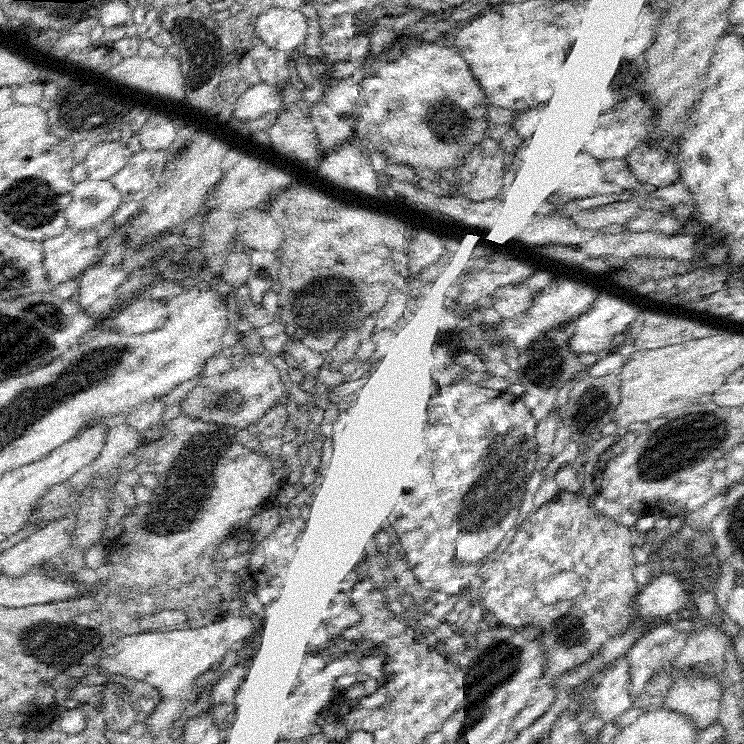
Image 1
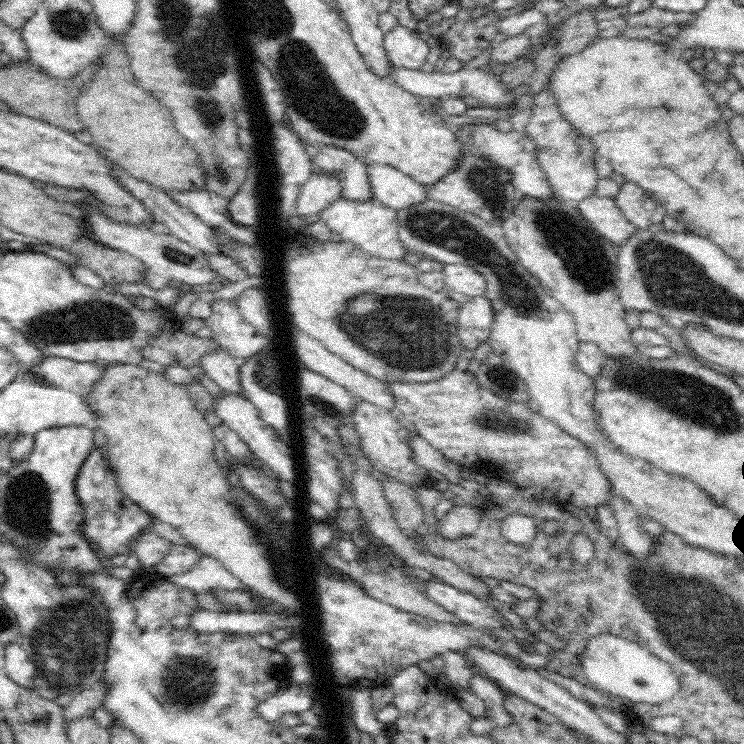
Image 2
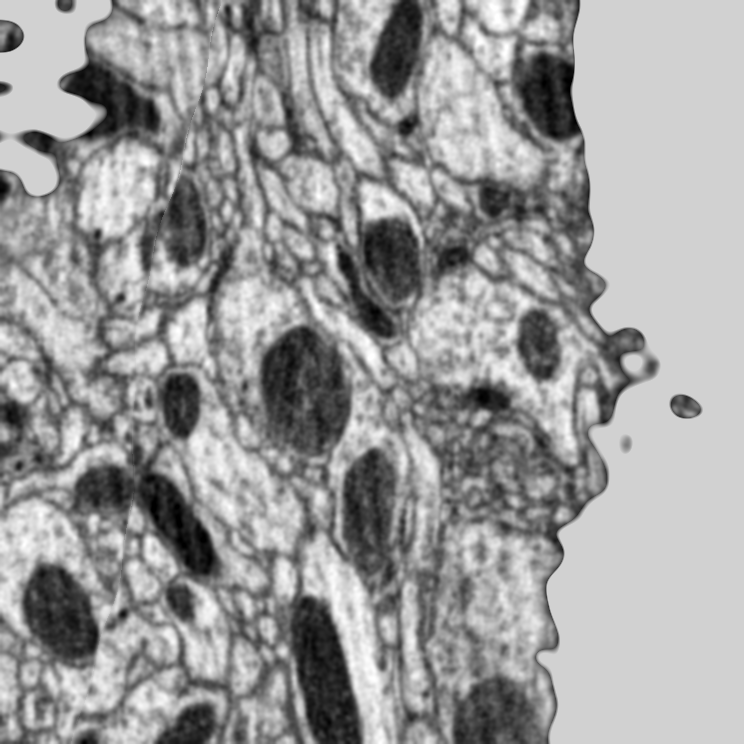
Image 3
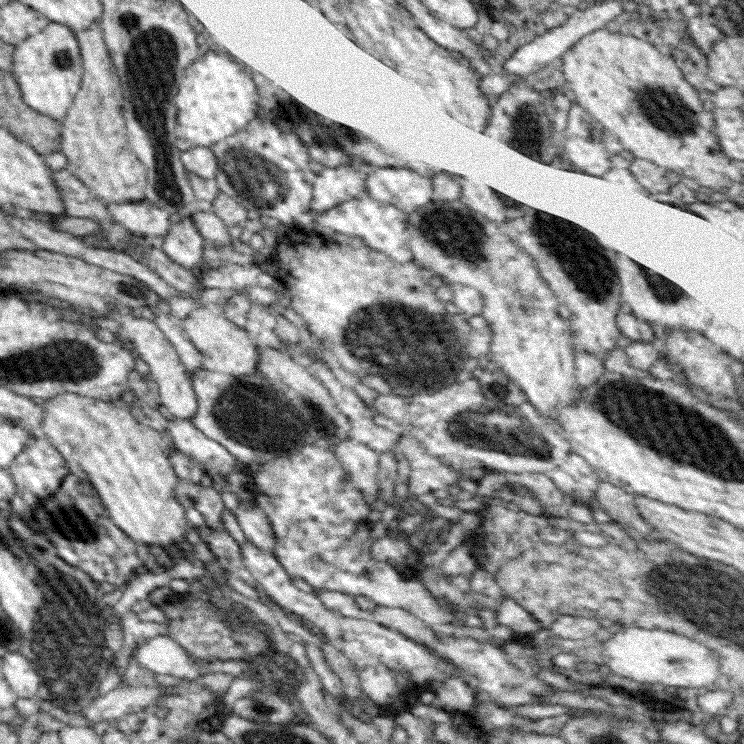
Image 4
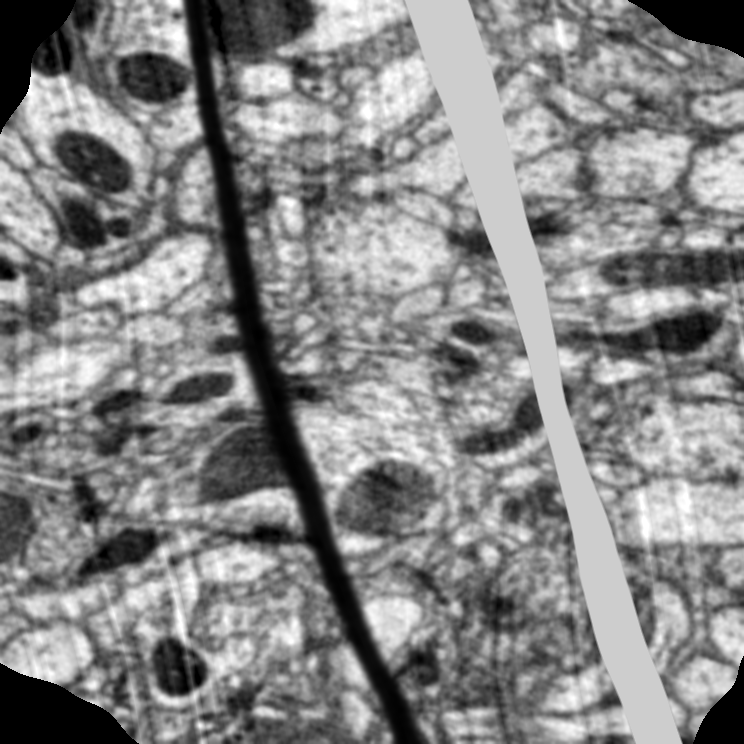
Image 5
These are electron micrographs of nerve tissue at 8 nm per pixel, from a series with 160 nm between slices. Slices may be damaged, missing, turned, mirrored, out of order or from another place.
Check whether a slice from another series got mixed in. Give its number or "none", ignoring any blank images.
none

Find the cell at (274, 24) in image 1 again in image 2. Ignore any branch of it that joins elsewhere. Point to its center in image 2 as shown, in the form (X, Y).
(403, 47)

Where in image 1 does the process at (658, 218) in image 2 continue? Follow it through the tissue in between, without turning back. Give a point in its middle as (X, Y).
(105, 160)

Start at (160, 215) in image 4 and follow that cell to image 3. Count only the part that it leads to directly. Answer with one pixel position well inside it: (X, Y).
(229, 84)

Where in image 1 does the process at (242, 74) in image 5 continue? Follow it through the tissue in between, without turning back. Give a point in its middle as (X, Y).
(153, 134)

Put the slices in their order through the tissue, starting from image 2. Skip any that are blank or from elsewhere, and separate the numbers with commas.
2, 4, 3, 1, 5

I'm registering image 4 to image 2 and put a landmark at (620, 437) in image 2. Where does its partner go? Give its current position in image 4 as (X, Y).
(618, 468)

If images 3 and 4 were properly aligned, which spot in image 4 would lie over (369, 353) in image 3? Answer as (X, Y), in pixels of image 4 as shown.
(349, 405)

